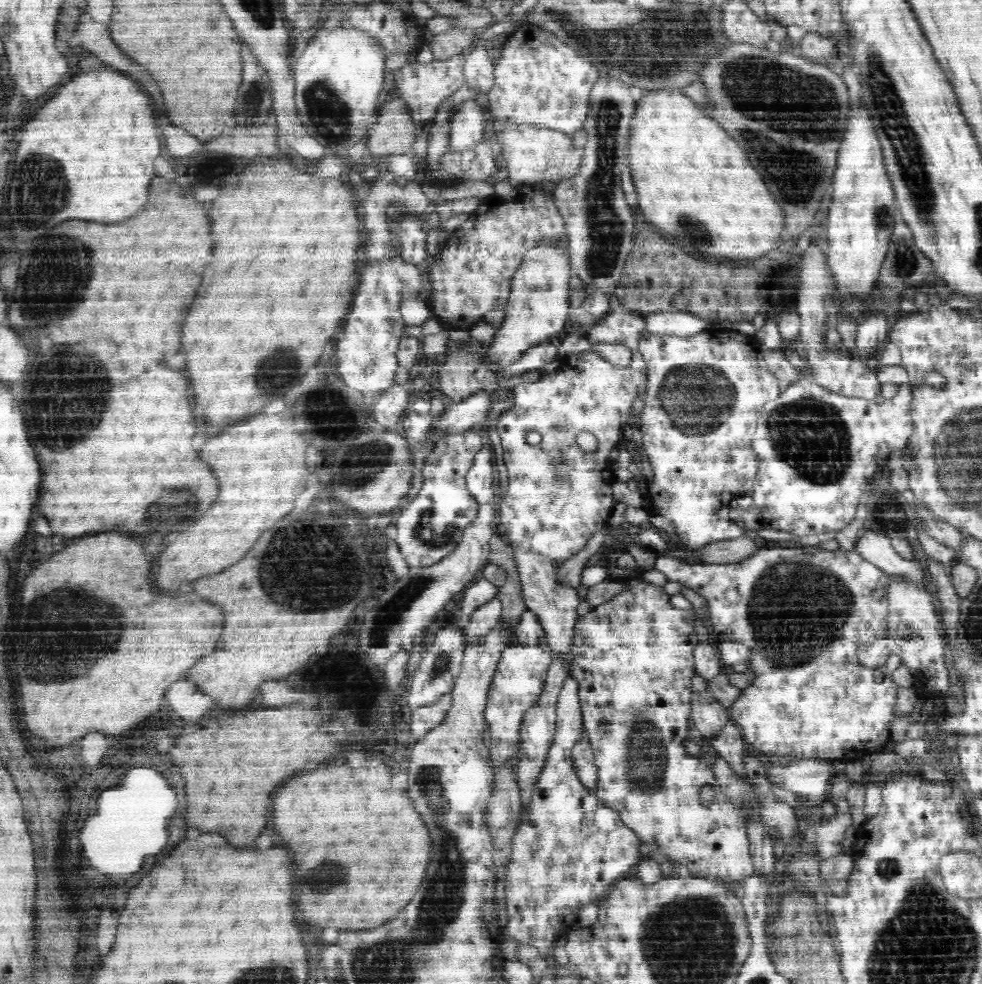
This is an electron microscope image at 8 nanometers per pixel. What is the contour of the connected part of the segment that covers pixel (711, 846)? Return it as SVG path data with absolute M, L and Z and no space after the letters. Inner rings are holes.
M640 567L632 568L632 576L628 578L618 578L620 590L608 600L586 613L583 617L579 617L575 624L574 634L574 653L576 653L577 664L573 667L572 678L577 680L579 689L579 707L582 712L582 722L588 729L590 742L592 743L594 762L596 767L596 784L595 793L600 799L606 802L607 806L614 808L620 813L621 820L628 827L632 827L646 843L655 842L657 845L656 852L663 857L669 858L674 864L681 868L683 872L690 875L704 875L704 877L721 878L730 882L734 880L746 880L754 872L752 859L749 855L749 838L747 836L746 826L741 821L738 809L732 807L727 801L727 796L721 791L714 771L708 768L701 757L688 754L686 742L690 740L688 730L690 730L691 714L692 714L692 696L694 696L694 688L692 688L692 680L696 678L694 650L700 646L698 634L694 632L694 613L674 606L672 603L673 596L670 595L665 586L662 584L654 584L654 582L646 582L642 579L646 569ZM704 784L714 786L716 797L709 806L704 806L700 802L699 791Z

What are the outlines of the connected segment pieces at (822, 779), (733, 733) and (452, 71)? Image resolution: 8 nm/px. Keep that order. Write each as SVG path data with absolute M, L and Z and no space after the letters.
M798 757L786 766L772 766L774 776L771 782L780 782L782 788L805 798L807 796L827 796L828 781L834 776L836 759L824 757Z
M730 720L722 732L716 736L706 740L708 746L712 746L714 755L726 759L730 766L734 767L738 774L747 774L743 762L743 746L745 744L740 727Z
M455 55L446 60L432 60L430 64L416 64L416 65L407 65L402 69L394 72L394 84L392 88L388 89L387 94L398 96L401 98L407 98L409 100L409 106L411 106L412 117L416 122L427 122L430 123L431 118L438 108L438 104L446 98L446 96L452 96L465 82L465 77L463 74L463 64L464 56Z

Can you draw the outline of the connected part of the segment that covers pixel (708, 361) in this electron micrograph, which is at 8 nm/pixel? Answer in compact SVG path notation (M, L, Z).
M644 328L639 332L638 348L640 354L646 359L648 363L648 384L646 384L646 398L644 403L644 420L641 424L642 434L642 446L652 470L654 472L654 482L652 484L644 484L645 491L644 497L646 497L652 506L662 505L660 513L661 515L672 520L674 526L677 529L679 535L679 543L681 546L688 548L689 550L698 550L714 540L724 540L724 538L738 538L745 534L744 528L741 523L735 524L730 520L719 519L715 515L716 510L721 506L725 506L733 498L742 494L750 493L752 490L753 482L755 480L756 473L758 473L760 466L760 459L756 454L756 451L752 448L752 442L755 440L756 425L759 420L759 411L768 402L780 398L782 390L780 390L779 378L772 374L768 370L768 365L765 361L765 348L760 345L753 336L734 336L736 331L726 332L728 336L722 336L722 330L704 330L700 333L691 335L678 335L674 333L660 333L660 331L648 330Z

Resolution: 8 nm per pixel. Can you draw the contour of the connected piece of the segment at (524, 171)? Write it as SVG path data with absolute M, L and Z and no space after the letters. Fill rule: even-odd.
M534 125L505 126L500 134L503 167L508 167L509 181L518 183L562 184L577 178L583 170L584 147L576 145L572 133Z

